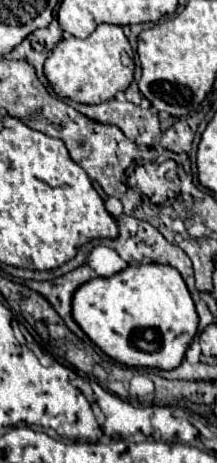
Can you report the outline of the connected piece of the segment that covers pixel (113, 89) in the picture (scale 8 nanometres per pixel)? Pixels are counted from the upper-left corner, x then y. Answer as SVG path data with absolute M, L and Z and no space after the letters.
M112 23L98 25L96 31L86 39L64 37L44 63L46 77L58 95L86 105L104 103L116 93L126 91L134 79L134 69L134 51L128 43L128 37L120 25Z

